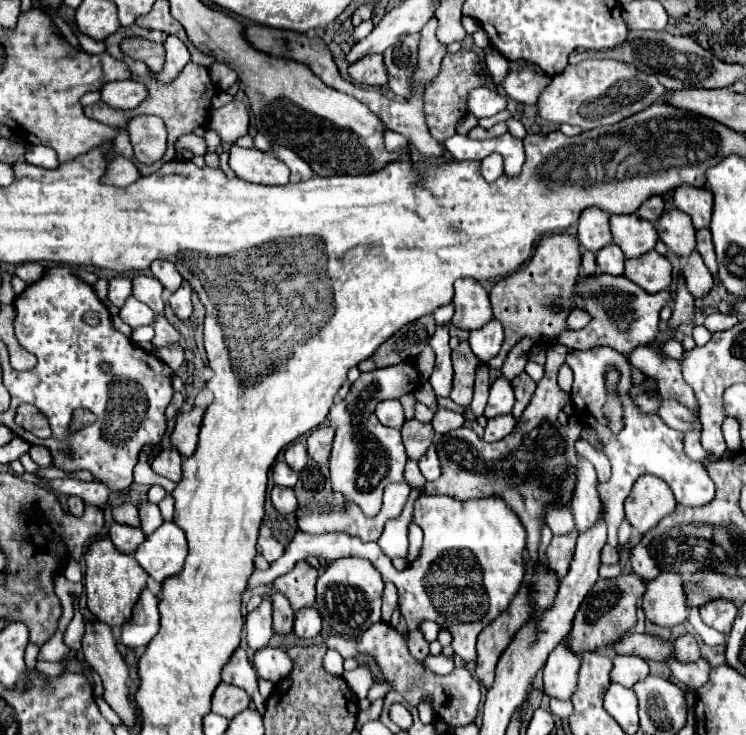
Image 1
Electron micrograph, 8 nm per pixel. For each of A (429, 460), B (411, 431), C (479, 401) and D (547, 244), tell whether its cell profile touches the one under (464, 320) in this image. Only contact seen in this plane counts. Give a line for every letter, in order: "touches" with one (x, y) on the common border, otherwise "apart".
A: apart
B: apart
C: apart
D: touches (490, 303)

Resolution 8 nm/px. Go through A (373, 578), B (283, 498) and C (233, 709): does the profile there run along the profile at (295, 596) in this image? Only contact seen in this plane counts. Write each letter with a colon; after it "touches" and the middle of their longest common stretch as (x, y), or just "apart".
A: touches (315, 589)
B: apart
C: apart

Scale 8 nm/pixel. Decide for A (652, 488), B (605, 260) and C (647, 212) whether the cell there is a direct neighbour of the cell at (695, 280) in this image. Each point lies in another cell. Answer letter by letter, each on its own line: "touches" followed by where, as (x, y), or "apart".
A: apart
B: apart
C: apart

